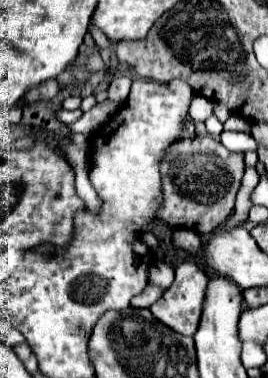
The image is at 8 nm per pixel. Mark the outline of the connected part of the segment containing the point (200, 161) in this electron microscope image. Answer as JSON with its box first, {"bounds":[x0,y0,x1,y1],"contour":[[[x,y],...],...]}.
{"bounds":[156,135,244,235],"contour":[[[208,135],[174,141],[160,163],[162,203],[156,209],[156,219],[170,227],[188,227],[200,235],[212,233],[232,215],[242,173],[244,155],[228,151]]]}

